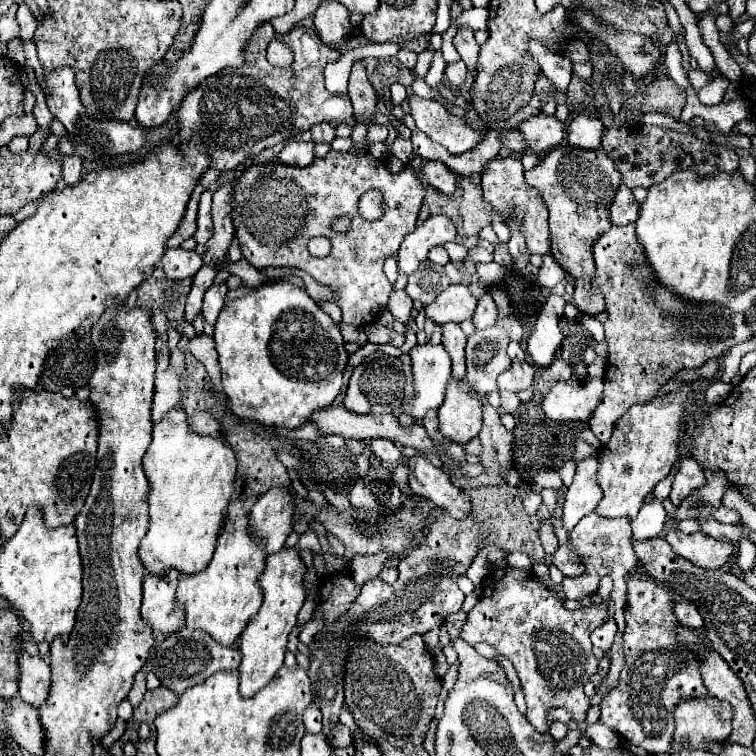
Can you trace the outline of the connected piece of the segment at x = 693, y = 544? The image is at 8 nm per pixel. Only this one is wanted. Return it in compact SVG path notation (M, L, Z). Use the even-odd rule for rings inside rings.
M673 530L665 534L665 540L673 548L675 554L681 558L687 558L689 562L697 564L697 568L705 570L715 570L721 568L729 558L733 548L729 544L721 544L719 540L713 540L707 534L683 534L679 530Z

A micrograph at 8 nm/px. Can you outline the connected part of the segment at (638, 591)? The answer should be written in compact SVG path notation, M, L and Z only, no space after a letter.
M631 576L627 580L625 596L625 630L623 654L625 666L621 670L619 686L611 690L601 702L599 722L623 736L649 754L665 754L671 750L675 730L675 708L685 700L705 700L709 690L701 678L701 654L677 640L679 620L673 614L673 594L653 580Z

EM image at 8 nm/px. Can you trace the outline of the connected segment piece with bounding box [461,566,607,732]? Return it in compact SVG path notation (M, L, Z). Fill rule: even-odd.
M505 566L487 576L483 596L467 614L461 638L473 646L487 642L511 660L525 694L527 720L535 730L549 732L549 724L545 720L549 708L565 708L573 714L575 722L583 722L587 716L589 698L585 696L583 686L589 682L589 676L597 672L599 664L591 652L589 634L599 628L605 618L605 604L567 610L553 590L545 582L537 580L529 570Z

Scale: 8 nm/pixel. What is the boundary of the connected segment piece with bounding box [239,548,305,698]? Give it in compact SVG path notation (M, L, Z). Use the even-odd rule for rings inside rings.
M281 550L267 556L267 564L263 574L259 576L259 586L263 590L263 604L257 616L247 624L245 632L239 638L239 650L243 654L239 666L239 694L243 698L255 696L283 666L283 658L287 652L287 636L297 624L297 614L305 602L305 592L301 586L301 578L305 572L305 564L299 558L297 550Z

